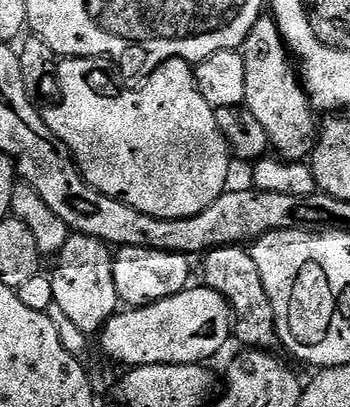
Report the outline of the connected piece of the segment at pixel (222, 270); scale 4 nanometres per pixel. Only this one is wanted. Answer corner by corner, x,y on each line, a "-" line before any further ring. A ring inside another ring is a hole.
223,245
208,250
203,261
203,284
209,289
218,291
228,300
228,307
232,311
232,331
235,340
240,340
249,350
275,350
280,345
280,336
276,333
274,311
270,307
266,287
262,287
258,263
254,263
251,252
244,245

